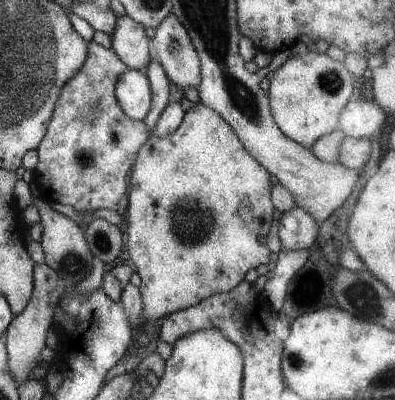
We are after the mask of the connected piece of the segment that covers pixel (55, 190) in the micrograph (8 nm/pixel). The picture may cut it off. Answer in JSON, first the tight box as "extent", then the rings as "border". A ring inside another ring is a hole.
{"extent":[34,40,150,214],"border":[[[91,40],[83,66],[61,89],[49,126],[43,140],[36,148],[39,162],[34,168],[34,182],[40,196],[48,203],[70,204],[76,211],[95,211],[109,208],[117,214],[125,214],[128,206],[128,177],[141,146],[150,137],[145,121],[133,120],[125,114],[115,96],[115,85],[128,66],[113,52]]]}

